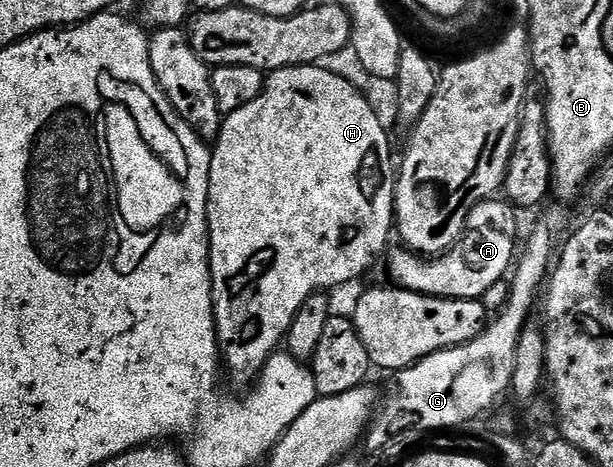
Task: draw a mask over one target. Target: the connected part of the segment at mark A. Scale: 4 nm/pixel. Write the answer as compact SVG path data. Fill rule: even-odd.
M501 200L501 201L497 201ZM508 200L481 201L471 211L467 232L452 249L428 258L408 247L397 247L389 257L389 277L398 289L428 297L475 301L484 298L514 268L519 253L517 213Z

